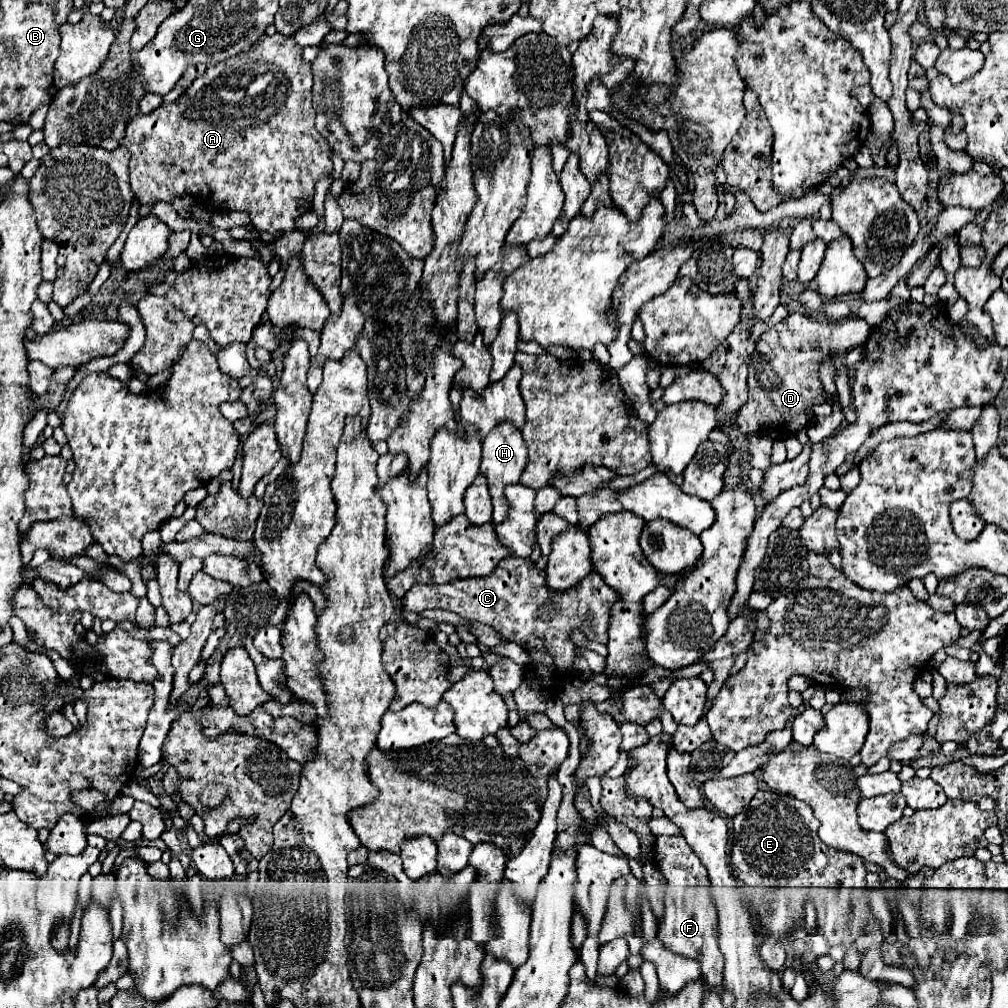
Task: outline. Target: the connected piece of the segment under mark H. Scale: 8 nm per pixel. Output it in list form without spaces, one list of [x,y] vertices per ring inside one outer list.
[[[501,422],[499,426],[495,426],[495,430],[491,430],[491,434],[487,434],[487,438],[483,440],[483,460],[481,460],[481,474],[487,478],[489,494],[493,500],[493,524],[499,524],[507,516],[509,504],[503,494],[505,486],[519,482],[525,464],[527,464],[527,448],[521,438],[521,432],[515,426],[511,426],[511,422]]]

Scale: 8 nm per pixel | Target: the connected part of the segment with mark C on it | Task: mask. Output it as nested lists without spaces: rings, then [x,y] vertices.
[[[509,556],[509,558],[503,558],[489,576],[463,578],[463,580],[453,580],[449,584],[415,584],[407,592],[407,596],[403,596],[401,602],[403,602],[403,610],[421,612],[425,608],[441,608],[441,610],[449,610],[449,612],[459,614],[467,622],[487,624],[501,638],[517,642],[529,654],[529,672],[523,680],[523,684],[513,692],[515,704],[519,710],[519,723],[517,726],[509,728],[509,732],[515,740],[519,740],[521,744],[527,744],[537,734],[537,730],[527,724],[527,718],[531,714],[545,714],[545,708],[543,708],[545,698],[557,686],[557,682],[573,670],[573,662],[579,656],[577,646],[571,642],[571,632],[575,628],[579,628],[589,640],[597,640],[601,644],[607,644],[607,640],[609,640],[607,626],[609,626],[609,618],[611,618],[611,606],[617,600],[619,600],[619,594],[611,586],[607,586],[597,572],[591,572],[587,578],[583,578],[583,582],[579,582],[579,586],[573,586],[571,590],[559,592],[559,590],[551,590],[547,586],[545,570],[539,570],[529,558]]]

